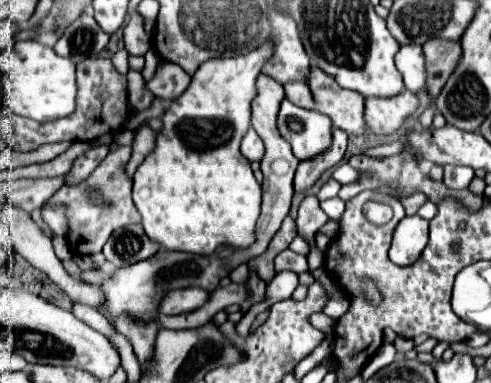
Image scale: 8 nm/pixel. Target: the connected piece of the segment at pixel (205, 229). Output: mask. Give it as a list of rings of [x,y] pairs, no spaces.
[[[269,36],[261,46],[241,56],[221,56],[203,62],[193,74],[189,88],[163,114],[163,130],[157,134],[157,146],[133,176],[133,202],[141,214],[145,234],[165,250],[211,256],[219,246],[249,248],[255,242],[255,222],[263,190],[253,176],[249,160],[241,156],[239,144],[251,124],[251,100],[257,96],[255,80],[273,52],[275,40]]]

